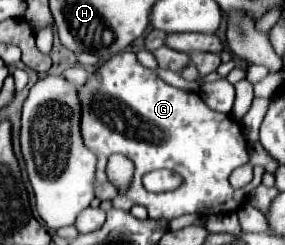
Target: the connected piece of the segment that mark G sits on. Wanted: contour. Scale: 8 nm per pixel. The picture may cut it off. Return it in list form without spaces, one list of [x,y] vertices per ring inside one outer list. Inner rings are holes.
[[[122,52],[116,54],[114,58],[106,60],[96,72],[90,74],[88,82],[78,88],[78,100],[82,102],[82,138],[86,146],[96,154],[98,166],[96,166],[96,198],[100,200],[110,200],[114,208],[120,210],[130,210],[132,206],[140,204],[148,210],[150,218],[178,218],[184,214],[226,214],[226,212],[236,212],[244,202],[250,190],[254,190],[264,174],[262,166],[254,166],[254,178],[250,184],[244,188],[232,188],[230,186],[230,174],[238,166],[248,164],[248,144],[246,138],[238,126],[236,120],[232,120],[228,114],[214,112],[210,110],[204,100],[198,94],[188,94],[184,90],[178,90],[164,80],[158,78],[154,70],[144,68],[134,52]],[[110,154],[124,154],[136,164],[134,172],[134,182],[128,190],[128,194],[118,194],[116,188],[106,178],[106,162]],[[156,168],[170,168],[174,172],[180,172],[184,176],[184,186],[182,190],[174,192],[164,192],[164,194],[152,194],[142,186],[142,176],[150,170]]]

